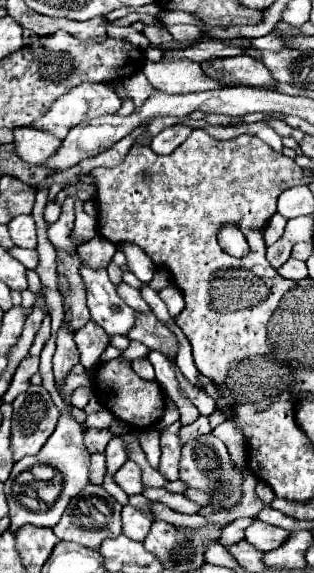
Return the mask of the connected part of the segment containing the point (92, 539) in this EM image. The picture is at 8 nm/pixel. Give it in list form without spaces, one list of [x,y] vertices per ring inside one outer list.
[[[87,484],[87,488],[83,488],[83,492],[75,498],[71,498],[67,510],[63,512],[59,524],[53,528],[53,532],[61,538],[61,540],[69,540],[87,548],[97,550],[99,544],[107,538],[115,538],[121,534],[121,504],[109,496],[103,486],[95,486],[95,484]]]

